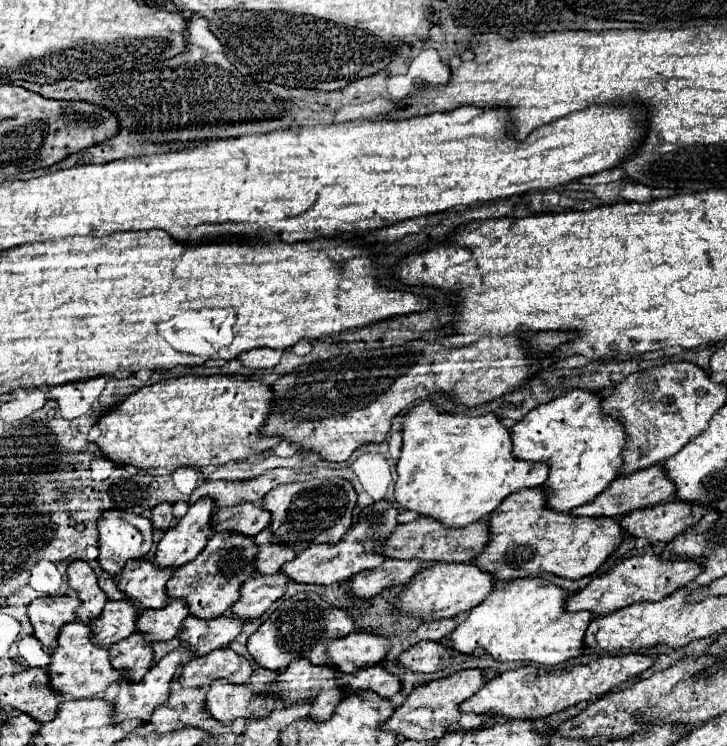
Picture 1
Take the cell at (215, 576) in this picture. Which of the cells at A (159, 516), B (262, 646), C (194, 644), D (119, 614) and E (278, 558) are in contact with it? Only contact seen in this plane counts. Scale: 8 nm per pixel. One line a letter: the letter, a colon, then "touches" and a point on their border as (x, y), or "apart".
A: apart
B: apart
C: touches (205, 618)
D: apart
E: touches (255, 555)

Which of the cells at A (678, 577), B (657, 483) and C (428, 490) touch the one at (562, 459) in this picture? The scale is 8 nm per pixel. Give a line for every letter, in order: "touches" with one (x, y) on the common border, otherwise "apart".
A: apart
B: touches (596, 495)
C: touches (528, 460)

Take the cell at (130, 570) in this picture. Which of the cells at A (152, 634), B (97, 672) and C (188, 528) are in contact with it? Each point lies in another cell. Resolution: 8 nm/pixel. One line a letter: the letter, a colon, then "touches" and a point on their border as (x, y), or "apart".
A: touches (155, 608)
B: apart
C: touches (162, 568)

